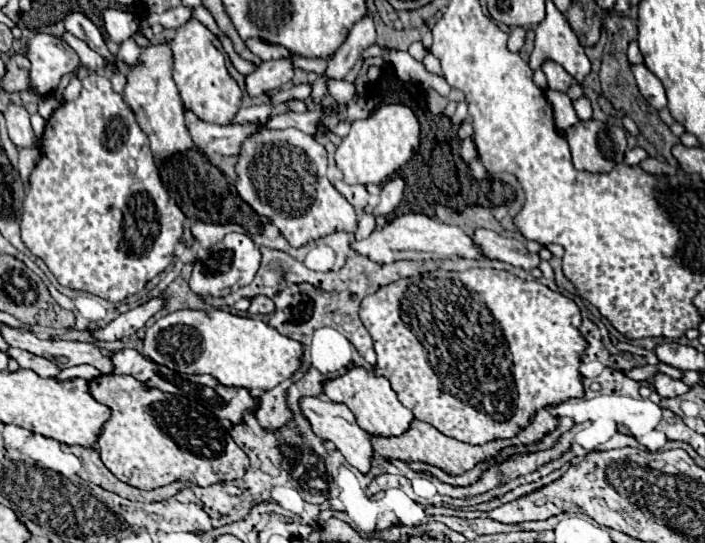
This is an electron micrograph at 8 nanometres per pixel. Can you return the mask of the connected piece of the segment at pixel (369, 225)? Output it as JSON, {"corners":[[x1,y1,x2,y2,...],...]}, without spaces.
{"corners":[[363,213,363,217,359,219,359,229,355,233,355,239,367,239,373,229,375,229,375,217,369,213]]}

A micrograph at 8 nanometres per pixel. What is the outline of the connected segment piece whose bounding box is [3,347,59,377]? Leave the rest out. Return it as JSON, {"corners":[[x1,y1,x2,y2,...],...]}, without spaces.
{"corners":[[7,347,3,353,11,359,15,359,19,363,19,367,35,371,39,377,59,375,59,369,49,359,43,359,43,357,37,357,37,355,27,355,27,351,19,351,19,349,13,349,13,347]]}

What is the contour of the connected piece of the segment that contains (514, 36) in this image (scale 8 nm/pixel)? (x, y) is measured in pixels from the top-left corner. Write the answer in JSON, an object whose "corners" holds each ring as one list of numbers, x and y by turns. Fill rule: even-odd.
{"corners":[[519,27,514,30,508,39,508,48,513,53,518,53,520,49,523,47,526,38,526,31]]}

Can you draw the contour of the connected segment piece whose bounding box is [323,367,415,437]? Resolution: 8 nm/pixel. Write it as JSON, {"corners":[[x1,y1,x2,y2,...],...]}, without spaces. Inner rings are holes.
{"corners":[[353,367,345,375,325,381,323,393,331,401,347,405,355,413,357,425,373,437,399,437,409,429,409,425,415,419,413,411,407,409,405,405,401,405,401,401,397,399,395,391,389,385,389,381,383,377,375,377,373,373,365,371,363,367]]}

